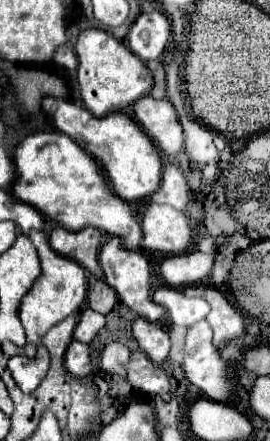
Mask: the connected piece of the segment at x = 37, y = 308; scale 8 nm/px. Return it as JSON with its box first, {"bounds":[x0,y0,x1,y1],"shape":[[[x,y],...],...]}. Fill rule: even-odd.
{"bounds":[19,231,87,357],"shape":[[[31,231],[29,239],[33,241],[33,245],[35,245],[35,249],[39,253],[43,273],[35,281],[31,291],[23,297],[21,307],[19,307],[19,317],[21,317],[21,323],[23,323],[25,333],[27,333],[25,355],[35,357],[35,351],[37,351],[37,345],[39,345],[41,337],[51,327],[55,327],[59,321],[63,321],[65,317],[77,313],[79,307],[83,305],[83,301],[87,297],[87,275],[85,275],[85,269],[77,261],[71,261],[67,257],[59,257],[49,247],[49,243],[47,243],[47,239],[45,239],[45,235],[41,231]]]}

